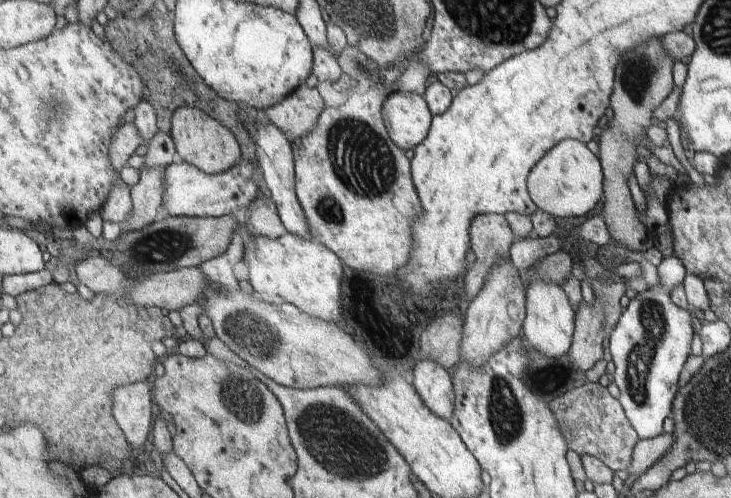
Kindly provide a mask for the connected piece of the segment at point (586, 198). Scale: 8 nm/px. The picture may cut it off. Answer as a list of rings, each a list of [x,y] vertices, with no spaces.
[[[567,138],[549,150],[529,174],[528,190],[535,205],[553,217],[589,215],[603,198],[603,166],[587,144]]]

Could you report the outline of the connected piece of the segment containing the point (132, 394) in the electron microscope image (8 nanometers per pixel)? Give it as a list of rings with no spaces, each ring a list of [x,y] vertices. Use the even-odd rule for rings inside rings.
[[[149,378],[135,384],[121,384],[113,390],[113,415],[135,449],[144,447],[151,432],[154,436],[158,420],[154,382],[155,378]]]

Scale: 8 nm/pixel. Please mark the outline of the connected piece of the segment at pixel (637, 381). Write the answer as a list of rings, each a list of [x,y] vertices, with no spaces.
[[[665,251],[657,268],[659,284],[630,299],[621,320],[610,333],[609,349],[616,366],[614,382],[621,390],[619,400],[641,439],[653,439],[663,433],[663,421],[672,412],[673,396],[677,392],[677,376],[688,360],[693,340],[689,312],[675,306],[669,296],[685,277],[683,262]]]

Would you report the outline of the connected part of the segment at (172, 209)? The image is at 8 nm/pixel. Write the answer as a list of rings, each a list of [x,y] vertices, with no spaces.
[[[243,159],[235,168],[209,175],[195,166],[185,163],[171,164],[164,168],[165,193],[162,216],[166,217],[220,217],[247,207],[259,196],[259,172],[255,162]]]

